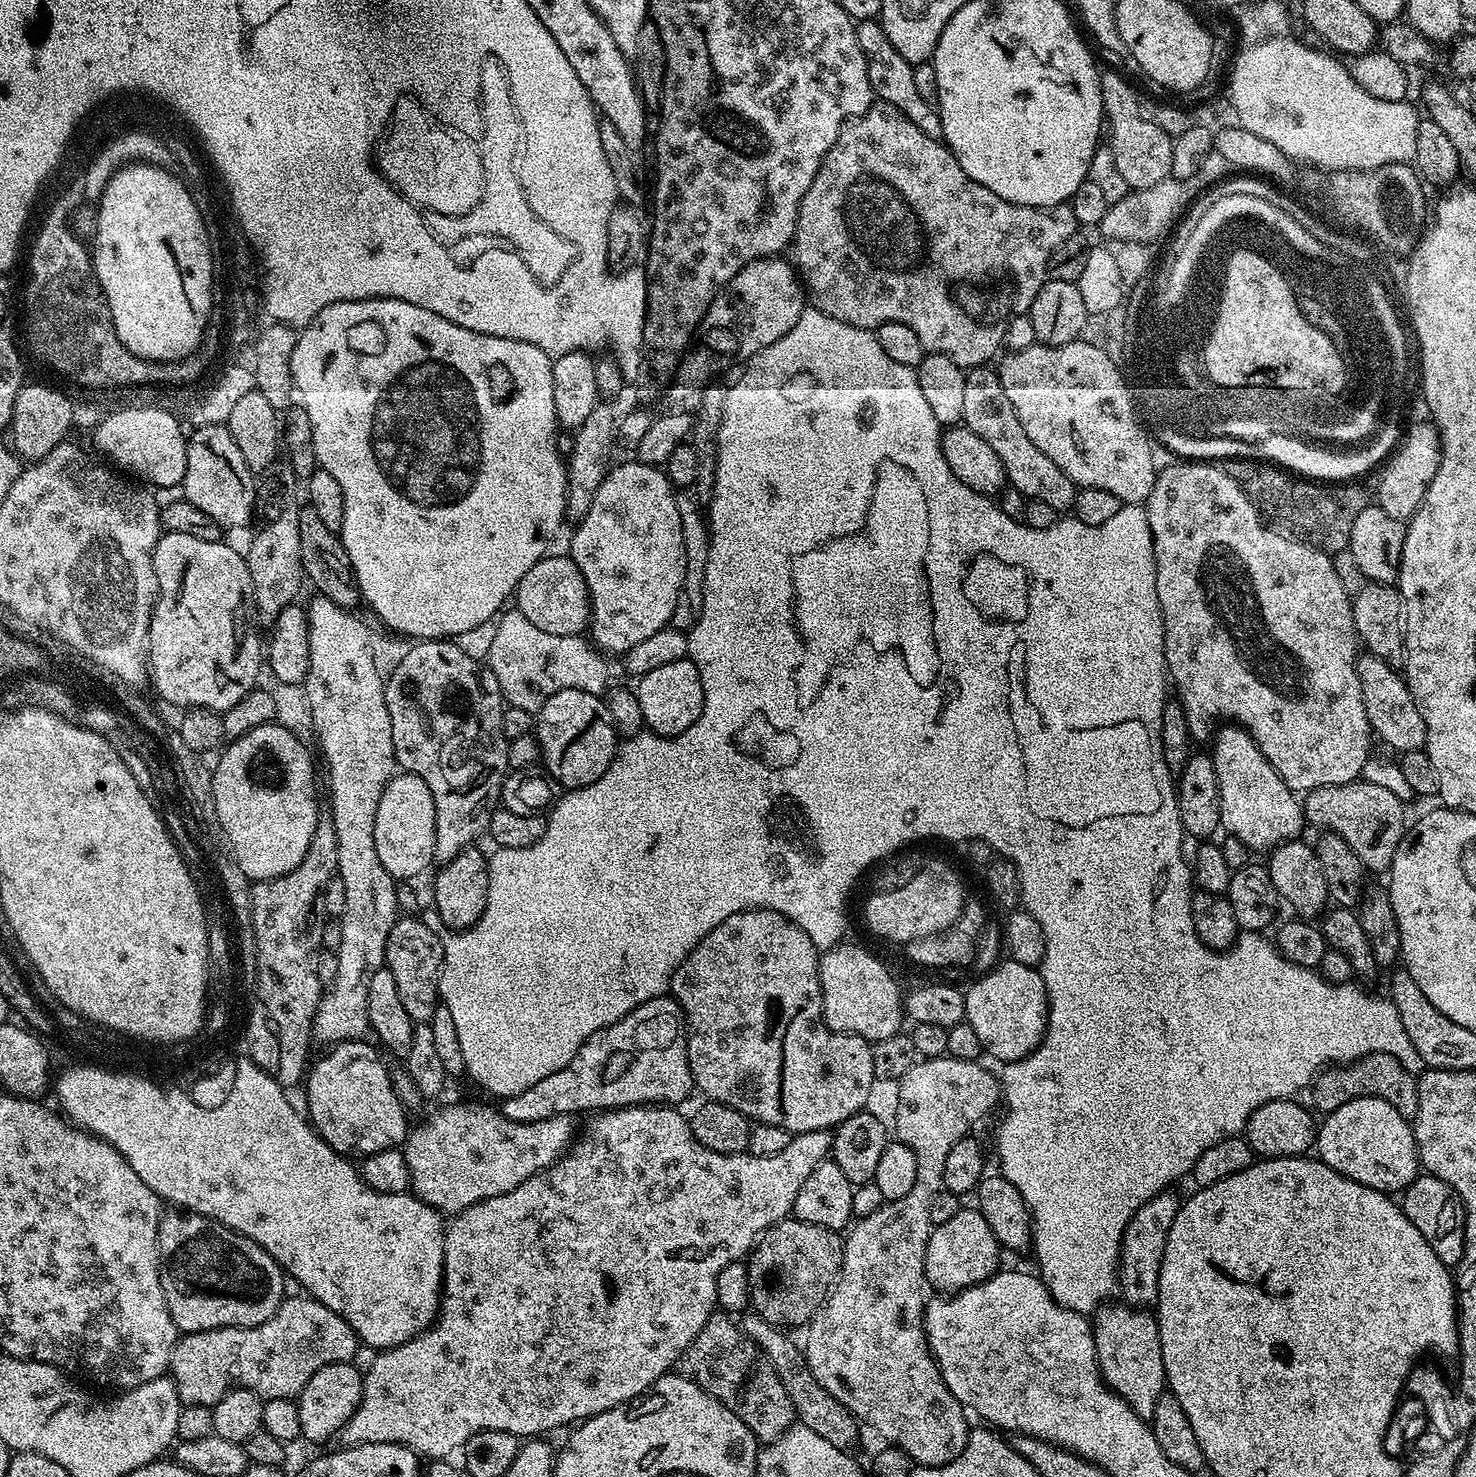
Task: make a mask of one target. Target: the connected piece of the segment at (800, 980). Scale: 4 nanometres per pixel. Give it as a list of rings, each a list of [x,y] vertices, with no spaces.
[[[747,908],[745,912],[730,914],[706,938],[694,946],[687,958],[680,963],[678,970],[672,975],[671,995],[684,1010],[686,1031],[688,1033],[688,1061],[692,1071],[692,1083],[697,1089],[705,1092],[709,1101],[734,1106],[741,1114],[753,1122],[782,1126],[794,1134],[801,1132],[823,1132],[835,1129],[846,1118],[861,1111],[864,1104],[872,1096],[872,1084],[877,1083],[872,1057],[873,1045],[861,1036],[853,1036],[835,1031],[824,1022],[824,995],[820,989],[820,957],[821,953],[810,942],[810,938],[797,924],[792,923],[780,912],[769,908]]]

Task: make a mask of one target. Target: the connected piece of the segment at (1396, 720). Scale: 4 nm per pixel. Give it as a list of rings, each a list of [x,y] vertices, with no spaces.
[[[1369,652],[1357,657],[1356,673],[1362,682],[1364,705],[1375,735],[1397,752],[1419,751],[1427,743],[1428,731],[1403,675]]]

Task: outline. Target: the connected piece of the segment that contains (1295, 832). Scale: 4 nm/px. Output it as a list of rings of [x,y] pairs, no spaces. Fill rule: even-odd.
[[[1239,726],[1224,727],[1215,733],[1216,745],[1210,749],[1212,765],[1218,774],[1223,831],[1246,842],[1253,853],[1267,853],[1287,840],[1297,839],[1301,835],[1300,831],[1306,828],[1306,817],[1297,793],[1288,788],[1274,766],[1270,766],[1266,754],[1262,754],[1246,729]]]

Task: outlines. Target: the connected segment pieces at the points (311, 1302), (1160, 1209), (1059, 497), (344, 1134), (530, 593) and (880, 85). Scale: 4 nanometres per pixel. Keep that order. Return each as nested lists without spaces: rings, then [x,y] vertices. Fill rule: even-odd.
[[[307,1294],[289,1295],[280,1301],[278,1310],[266,1322],[249,1328],[215,1328],[205,1332],[189,1332],[181,1335],[172,1352],[170,1379],[176,1384],[181,1405],[217,1404],[231,1388],[249,1388],[264,1400],[270,1398],[299,1397],[300,1391],[314,1378],[318,1370],[327,1364],[346,1364],[355,1361],[356,1331],[334,1310]]]
[[[1165,1190],[1163,1192],[1159,1192],[1157,1196],[1151,1196],[1150,1199],[1145,1202],[1145,1204],[1139,1208],[1130,1218],[1130,1222],[1126,1226],[1126,1230],[1124,1231],[1124,1241],[1120,1244],[1120,1266],[1118,1269],[1118,1292],[1121,1292],[1122,1295],[1125,1296],[1123,1298],[1127,1305],[1135,1309],[1147,1309],[1152,1304],[1155,1305],[1157,1301],[1160,1299],[1160,1291],[1158,1290],[1158,1278],[1160,1277],[1160,1271],[1162,1270],[1162,1254],[1166,1250],[1166,1238],[1170,1234],[1170,1226],[1174,1226],[1174,1218],[1178,1214],[1178,1210],[1181,1206],[1181,1201],[1179,1199],[1176,1200],[1175,1191]]]
[[[976,366],[966,375],[966,395],[962,424],[963,427],[974,430],[978,438],[983,438],[992,449],[1004,467],[1004,474],[1009,485],[1012,484],[1021,492],[1021,497],[1038,502],[1046,502],[1054,506],[1057,514],[1064,514],[1069,511],[1076,497],[1078,488],[1072,480],[1030,438],[1026,430],[1022,430],[1022,422],[1018,422],[1018,414],[1006,398],[1006,390],[1000,384],[1000,373],[992,366]]]
[[[367,1039],[343,1040],[340,1044],[333,1044],[320,1061],[313,1063],[306,1073],[308,1084],[308,1112],[307,1119],[313,1128],[320,1133],[335,1152],[341,1154],[367,1154],[381,1152],[387,1148],[403,1145],[409,1131],[410,1123],[404,1117],[406,1108],[396,1095],[392,1080],[388,1077],[389,1065],[380,1061],[380,1056],[368,1045]]]
[[[545,555],[544,559],[530,566],[530,570],[526,570],[524,577],[516,583],[514,608],[528,621],[534,622],[538,630],[546,630],[546,634],[579,636],[589,627],[592,618],[592,600],[588,597],[586,578],[571,555],[552,555]]]
[[[861,20],[856,24],[856,37],[858,46],[862,46],[862,54],[866,58],[866,70],[870,78],[870,86],[877,101],[889,104],[897,108],[922,134],[930,134],[930,138],[941,139],[944,135],[940,113],[934,107],[933,101],[922,98],[918,94],[917,86],[914,83],[914,66],[894,50],[894,44],[890,38],[886,38],[886,30],[883,23],[876,20]]]

